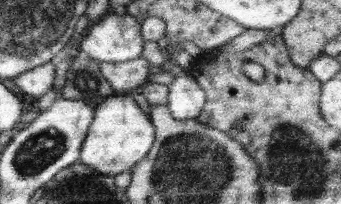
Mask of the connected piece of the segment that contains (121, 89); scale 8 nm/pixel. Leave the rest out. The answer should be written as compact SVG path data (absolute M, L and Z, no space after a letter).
M142 57L119 63L100 62L98 69L116 94L139 91L150 75L148 61Z

